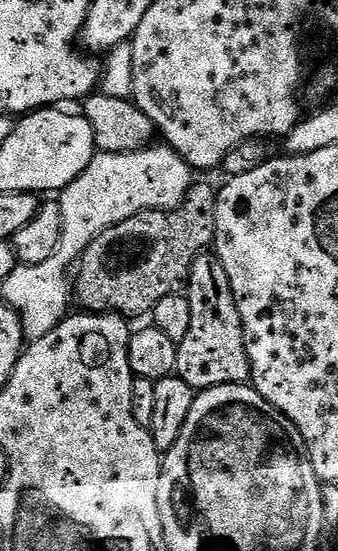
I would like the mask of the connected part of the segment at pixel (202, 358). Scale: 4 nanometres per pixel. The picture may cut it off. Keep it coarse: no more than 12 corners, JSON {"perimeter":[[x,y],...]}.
{"perimeter":[[216,253],[191,264],[176,377],[250,381],[243,320]]}

